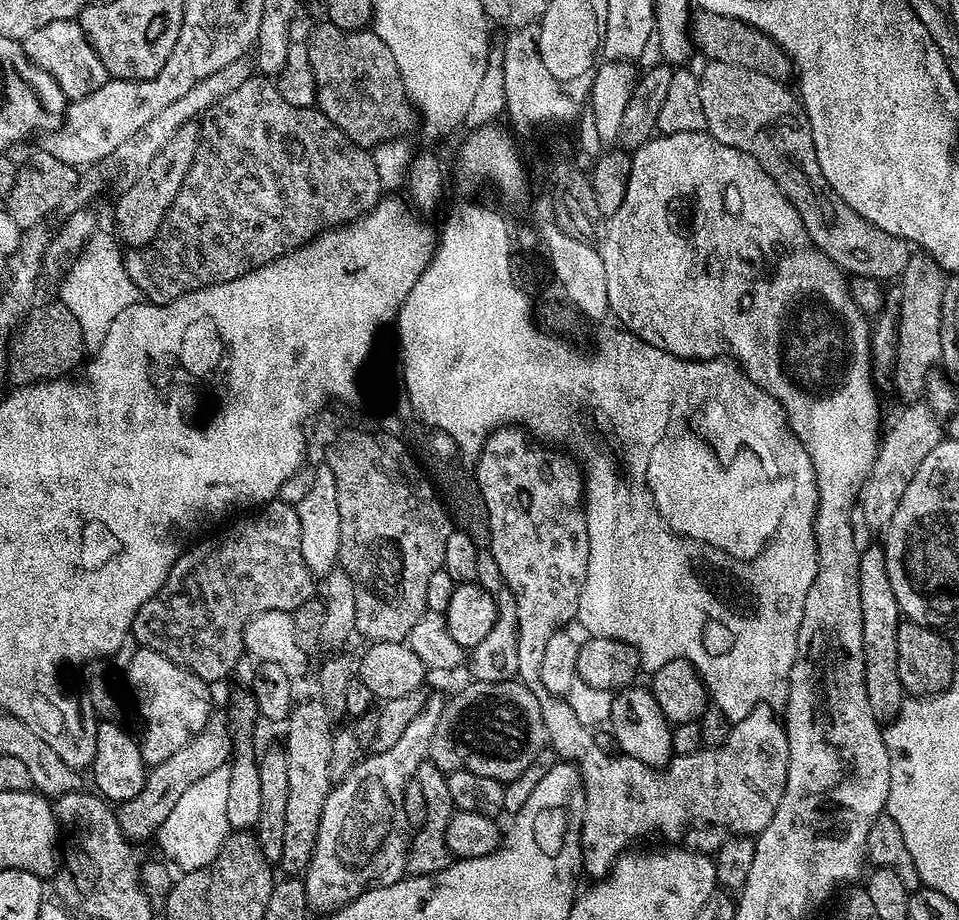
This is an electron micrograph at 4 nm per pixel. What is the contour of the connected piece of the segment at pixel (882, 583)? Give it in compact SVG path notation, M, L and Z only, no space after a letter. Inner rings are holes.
M865 551L860 557L860 597L862 598L862 638L864 639L864 686L869 710L877 721L895 718L902 711L900 699L905 692L898 678L898 638L896 631L902 622L902 613L890 586L884 565L883 551Z

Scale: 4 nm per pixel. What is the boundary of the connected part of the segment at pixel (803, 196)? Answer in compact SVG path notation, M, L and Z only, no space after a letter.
M721 60L705 65L699 77L702 110L706 110L708 123L707 135L717 144L725 144L745 156L754 157L792 203L812 243L817 244L853 277L865 276L889 282L904 273L914 260L908 240L874 226L843 200L836 198L831 204L820 193L820 163L816 157L816 143L808 113L794 92L792 97L791 90L787 88L789 85L766 78L766 74L758 74L758 70L746 70Z

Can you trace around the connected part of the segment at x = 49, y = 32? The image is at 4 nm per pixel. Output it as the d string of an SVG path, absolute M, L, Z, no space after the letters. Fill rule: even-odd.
M61 18L34 30L23 40L22 48L42 71L49 72L56 79L57 86L69 96L69 101L83 99L105 79L104 64L96 57L96 52L85 39L84 32L75 19Z

